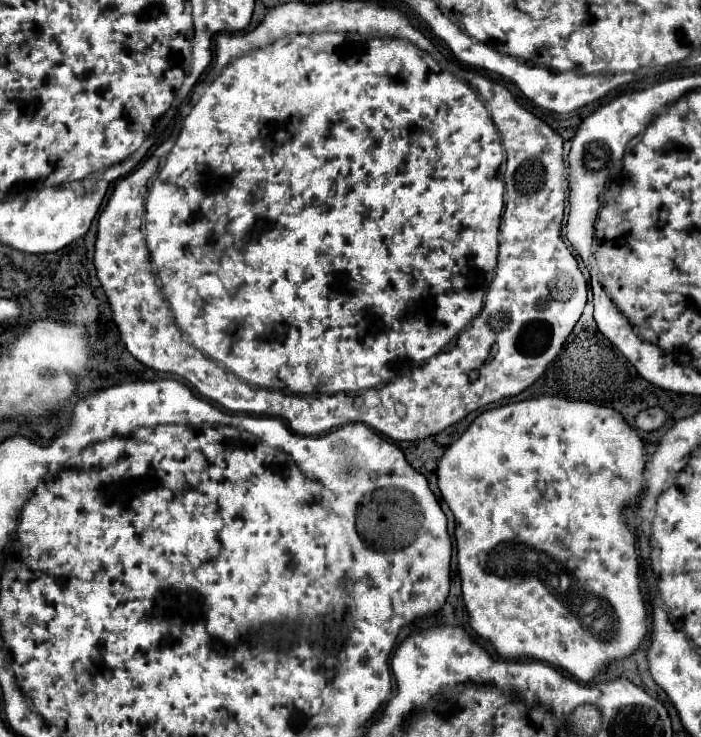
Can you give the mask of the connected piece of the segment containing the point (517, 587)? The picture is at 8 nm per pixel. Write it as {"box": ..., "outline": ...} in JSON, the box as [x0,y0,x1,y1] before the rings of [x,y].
{"box":[437,397,647,681],"outline":[[[537,397],[537,399],[529,399],[529,401],[519,401],[519,403],[509,403],[509,405],[503,405],[503,407],[497,407],[497,409],[489,409],[485,411],[483,415],[479,415],[471,427],[461,435],[461,439],[457,439],[443,455],[443,459],[439,461],[439,469],[437,469],[437,475],[439,475],[439,489],[441,489],[441,495],[445,499],[445,503],[449,505],[449,509],[453,511],[455,515],[455,537],[457,537],[457,561],[459,561],[459,575],[461,575],[461,581],[463,581],[463,601],[467,605],[467,611],[469,611],[469,625],[473,627],[473,631],[483,637],[483,639],[489,639],[495,647],[495,651],[505,657],[505,659],[517,659],[517,657],[531,657],[531,659],[539,659],[539,661],[545,661],[545,663],[551,663],[555,667],[561,667],[565,669],[569,675],[573,675],[575,679],[579,681],[591,681],[605,663],[609,661],[615,661],[615,659],[621,659],[621,657],[627,657],[631,655],[639,643],[643,641],[645,633],[647,633],[647,625],[645,625],[645,619],[647,619],[647,609],[643,607],[645,601],[643,601],[643,595],[641,595],[641,589],[639,589],[639,563],[637,563],[637,551],[635,551],[635,535],[631,533],[631,529],[627,527],[625,523],[625,509],[629,503],[635,503],[637,495],[643,491],[643,469],[645,469],[645,443],[639,439],[639,435],[635,433],[635,429],[631,429],[625,419],[613,411],[611,407],[603,407],[603,405],[593,405],[593,403],[587,403],[587,401],[571,401],[571,399],[565,399],[565,397]]]}

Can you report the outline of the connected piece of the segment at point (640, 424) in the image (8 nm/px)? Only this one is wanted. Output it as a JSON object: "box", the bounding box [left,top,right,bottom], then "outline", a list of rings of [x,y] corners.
{"box":[635,407,667,431],"outline":[[[653,407],[653,409],[647,409],[647,411],[641,411],[637,417],[635,417],[635,427],[641,429],[641,431],[655,431],[659,429],[667,419],[667,413],[659,407]]]}

